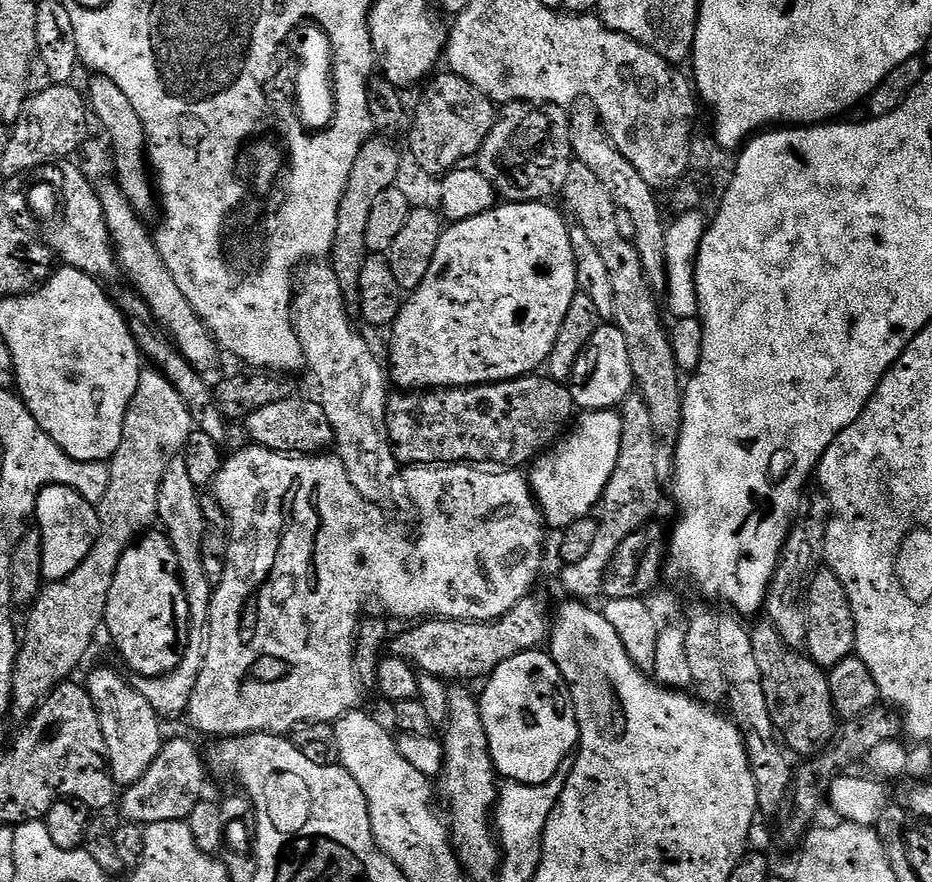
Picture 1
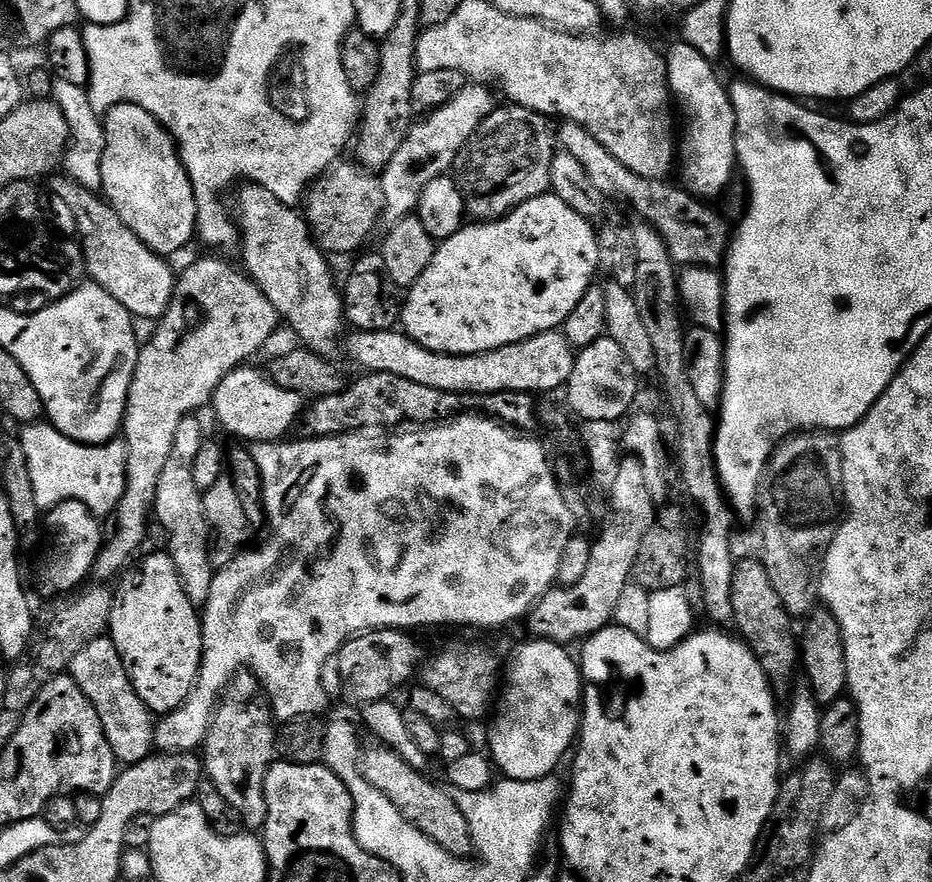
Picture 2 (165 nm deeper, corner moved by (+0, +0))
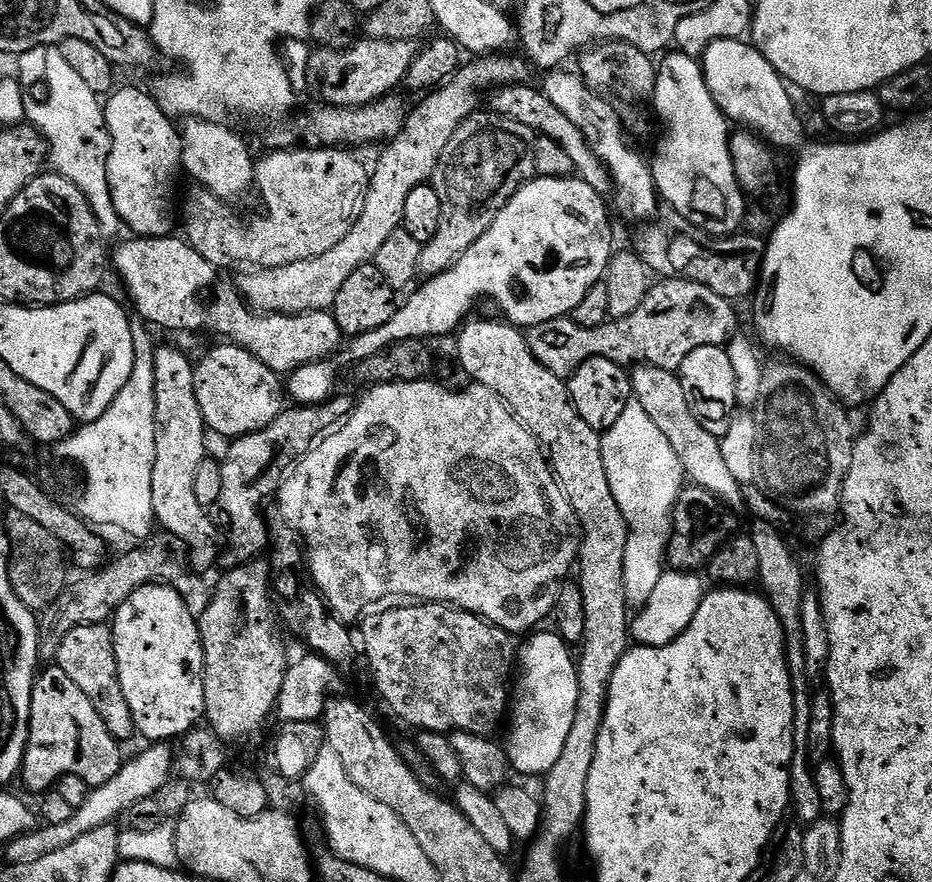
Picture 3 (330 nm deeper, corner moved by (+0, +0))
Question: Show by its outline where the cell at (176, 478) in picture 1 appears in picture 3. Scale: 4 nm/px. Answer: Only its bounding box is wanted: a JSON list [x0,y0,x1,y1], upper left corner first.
[152,347,222,573]

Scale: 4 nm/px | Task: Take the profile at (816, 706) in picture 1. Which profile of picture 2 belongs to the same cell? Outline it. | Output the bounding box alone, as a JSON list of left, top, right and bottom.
[730,559,798,690]

